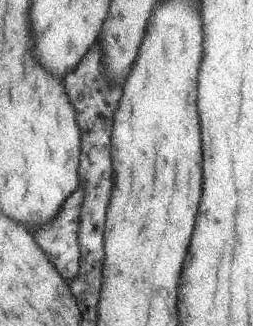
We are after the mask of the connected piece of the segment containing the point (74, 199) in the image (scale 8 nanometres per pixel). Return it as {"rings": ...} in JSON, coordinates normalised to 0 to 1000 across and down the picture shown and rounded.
{"rings":[[[316,574],[257,613],[253,638],[217,663],[202,687],[138,699],[158,758],[221,813],[221,825],[281,862],[316,844],[316,810],[328,804],[316,758],[320,638],[336,617],[336,577]]]}

